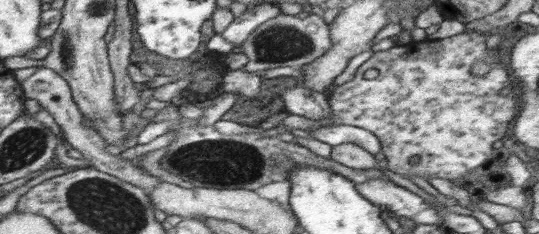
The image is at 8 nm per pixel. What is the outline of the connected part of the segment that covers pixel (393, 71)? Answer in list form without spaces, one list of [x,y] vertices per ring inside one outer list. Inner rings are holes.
[[[466,30],[462,34],[444,40],[426,39],[423,42],[412,42],[407,46],[395,46],[386,52],[376,52],[370,60],[366,60],[365,64],[356,69],[356,74],[350,82],[336,86],[335,92],[328,96],[328,105],[331,109],[328,117],[316,120],[299,114],[290,114],[282,120],[282,124],[262,130],[262,136],[289,137],[292,129],[309,131],[324,125],[357,126],[375,133],[380,138],[382,153],[386,156],[391,171],[407,178],[409,173],[424,177],[426,180],[433,175],[461,184],[466,172],[490,160],[492,144],[504,138],[510,126],[508,122],[518,112],[514,94],[500,98],[502,86],[508,86],[510,82],[504,64],[494,58],[494,50],[497,48],[486,50],[486,36],[482,36],[482,33]],[[476,62],[490,64],[490,70],[484,77],[472,75],[471,70]],[[370,68],[376,68],[380,72],[374,80],[364,78],[364,72]]]

